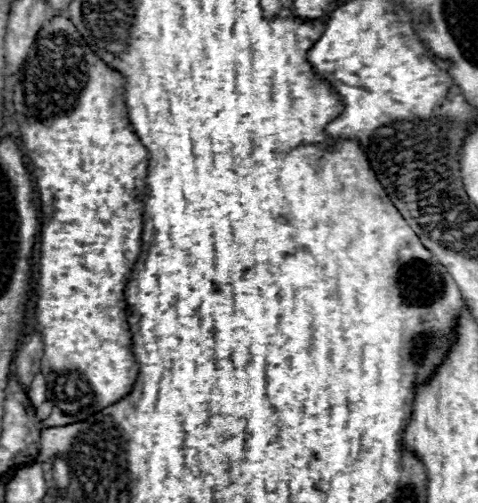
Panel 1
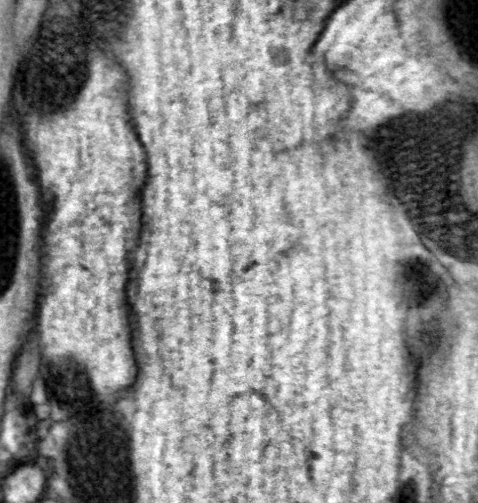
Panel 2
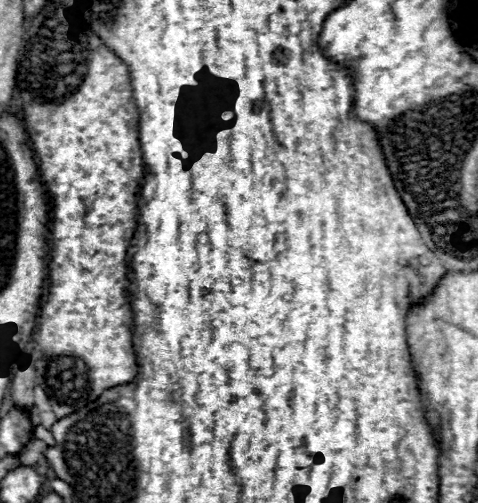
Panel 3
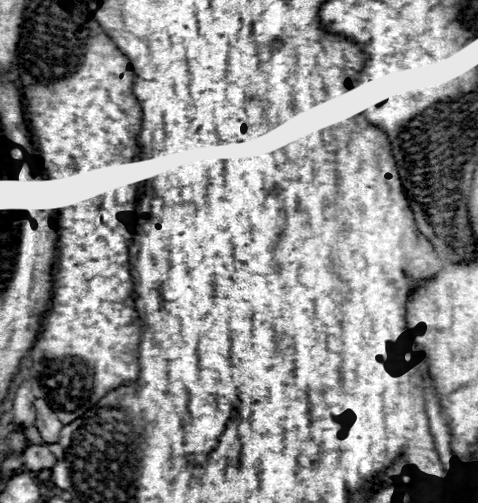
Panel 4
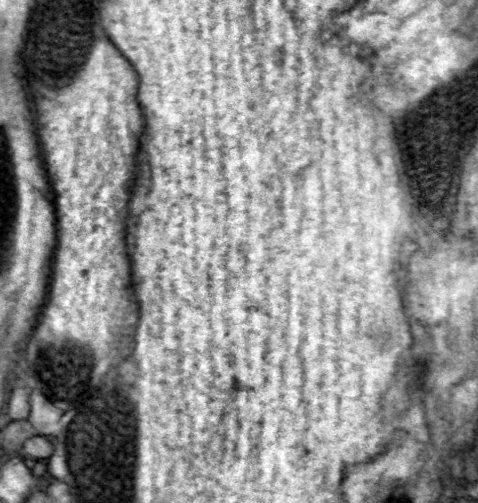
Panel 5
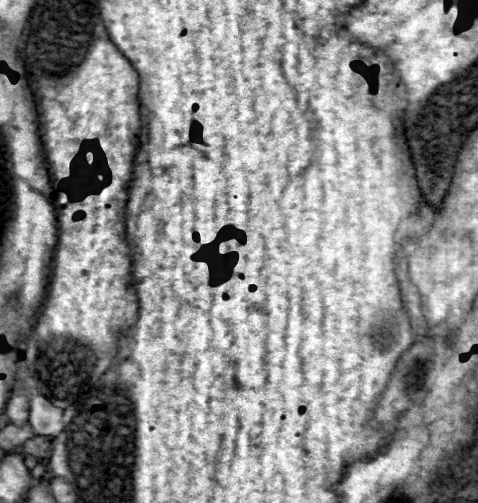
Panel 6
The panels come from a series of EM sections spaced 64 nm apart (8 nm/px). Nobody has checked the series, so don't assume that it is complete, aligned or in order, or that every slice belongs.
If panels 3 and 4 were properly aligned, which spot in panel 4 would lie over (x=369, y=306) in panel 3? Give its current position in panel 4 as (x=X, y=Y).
(x=372, y=316)

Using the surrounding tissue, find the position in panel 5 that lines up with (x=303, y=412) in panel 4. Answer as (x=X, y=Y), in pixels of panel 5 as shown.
(x=299, y=400)

